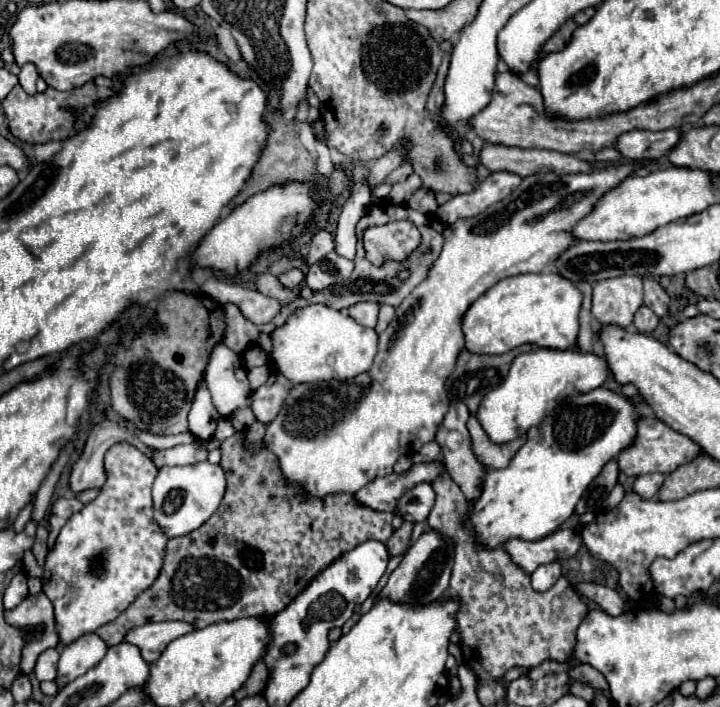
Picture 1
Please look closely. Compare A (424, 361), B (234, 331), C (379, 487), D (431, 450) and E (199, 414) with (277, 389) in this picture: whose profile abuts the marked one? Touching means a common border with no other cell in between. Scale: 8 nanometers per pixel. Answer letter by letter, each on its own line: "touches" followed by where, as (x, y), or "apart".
A: touches (282, 405)
B: apart
C: apart
D: apart
E: apart

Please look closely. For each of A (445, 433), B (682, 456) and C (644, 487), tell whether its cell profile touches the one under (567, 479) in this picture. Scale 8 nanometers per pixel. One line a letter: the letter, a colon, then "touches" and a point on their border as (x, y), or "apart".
A: touches (480, 489)
B: touches (633, 442)
C: apart

